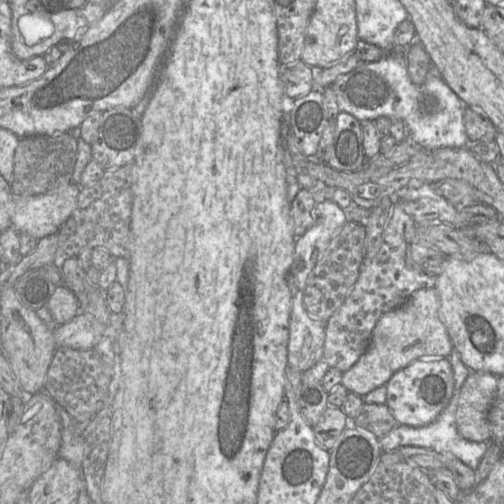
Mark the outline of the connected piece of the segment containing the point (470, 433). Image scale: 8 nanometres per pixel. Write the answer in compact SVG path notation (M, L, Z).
M470 371L464 381L456 410L459 434L470 441L492 441L488 412L498 386L498 377L487 371Z

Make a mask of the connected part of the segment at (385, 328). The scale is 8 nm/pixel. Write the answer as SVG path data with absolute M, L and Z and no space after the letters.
M421 288L410 294L405 303L384 313L377 321L370 343L359 360L342 374L341 383L359 396L385 385L398 370L421 356L449 356L452 340L439 317L440 298L437 290Z

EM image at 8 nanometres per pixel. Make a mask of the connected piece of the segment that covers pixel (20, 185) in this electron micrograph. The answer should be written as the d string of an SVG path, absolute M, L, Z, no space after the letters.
M74 132L21 138L14 154L13 181L10 185L14 197L44 194L71 183L77 160L78 138Z

